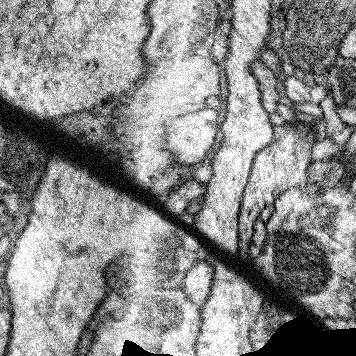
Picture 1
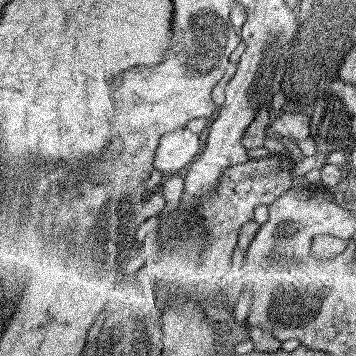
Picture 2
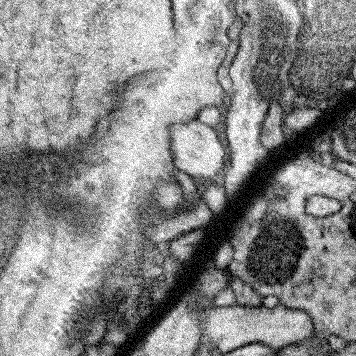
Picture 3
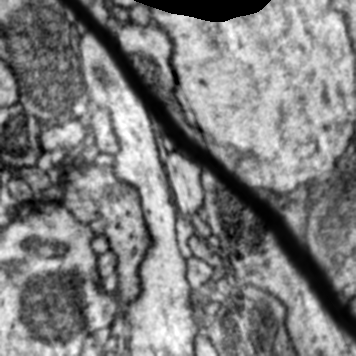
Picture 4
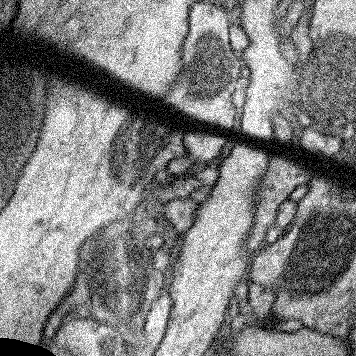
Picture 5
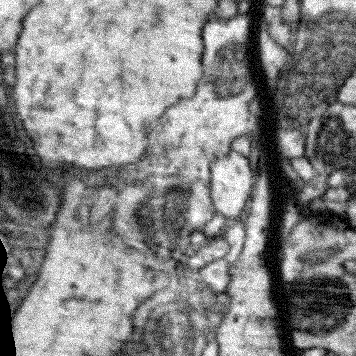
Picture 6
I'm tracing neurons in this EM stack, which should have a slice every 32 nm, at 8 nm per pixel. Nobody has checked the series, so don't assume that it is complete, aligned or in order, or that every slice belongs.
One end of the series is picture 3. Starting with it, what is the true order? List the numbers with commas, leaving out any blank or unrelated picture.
3, 2, 6, 4, 5, 1

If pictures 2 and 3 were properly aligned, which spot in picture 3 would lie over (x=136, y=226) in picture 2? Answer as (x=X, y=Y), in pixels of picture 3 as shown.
(x=151, y=191)

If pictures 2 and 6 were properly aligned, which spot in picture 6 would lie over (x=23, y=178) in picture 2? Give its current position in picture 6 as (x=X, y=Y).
(x=59, y=186)

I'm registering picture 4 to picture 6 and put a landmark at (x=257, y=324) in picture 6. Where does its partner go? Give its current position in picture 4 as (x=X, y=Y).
(x=156, y=324)

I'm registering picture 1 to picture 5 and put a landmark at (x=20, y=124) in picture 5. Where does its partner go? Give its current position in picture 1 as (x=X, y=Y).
(x=26, y=148)

